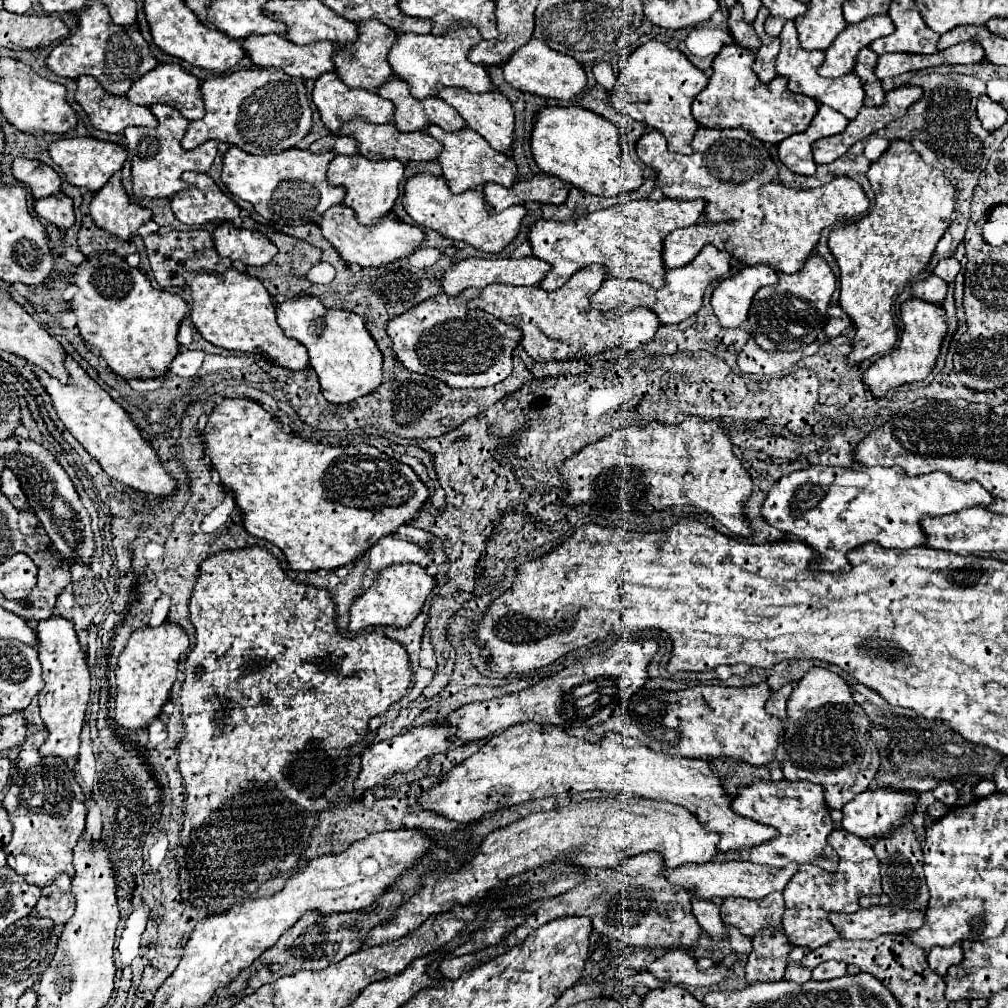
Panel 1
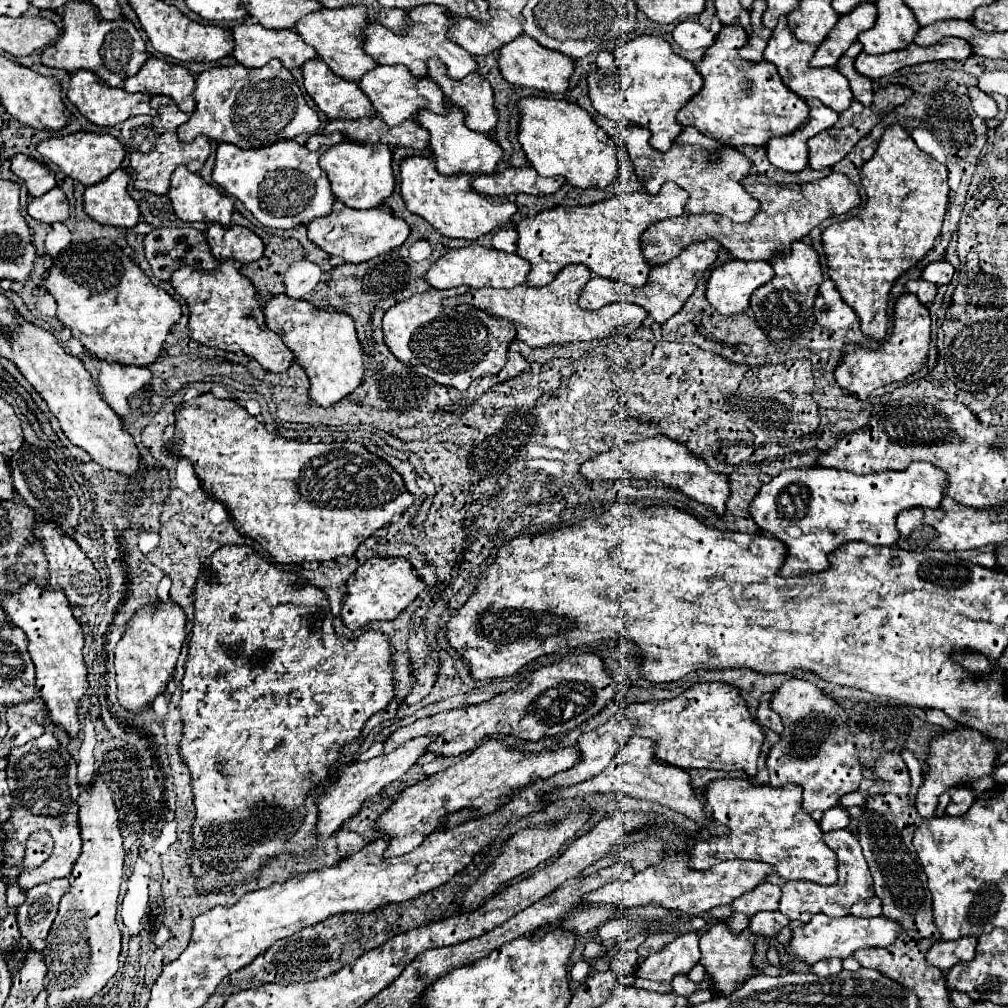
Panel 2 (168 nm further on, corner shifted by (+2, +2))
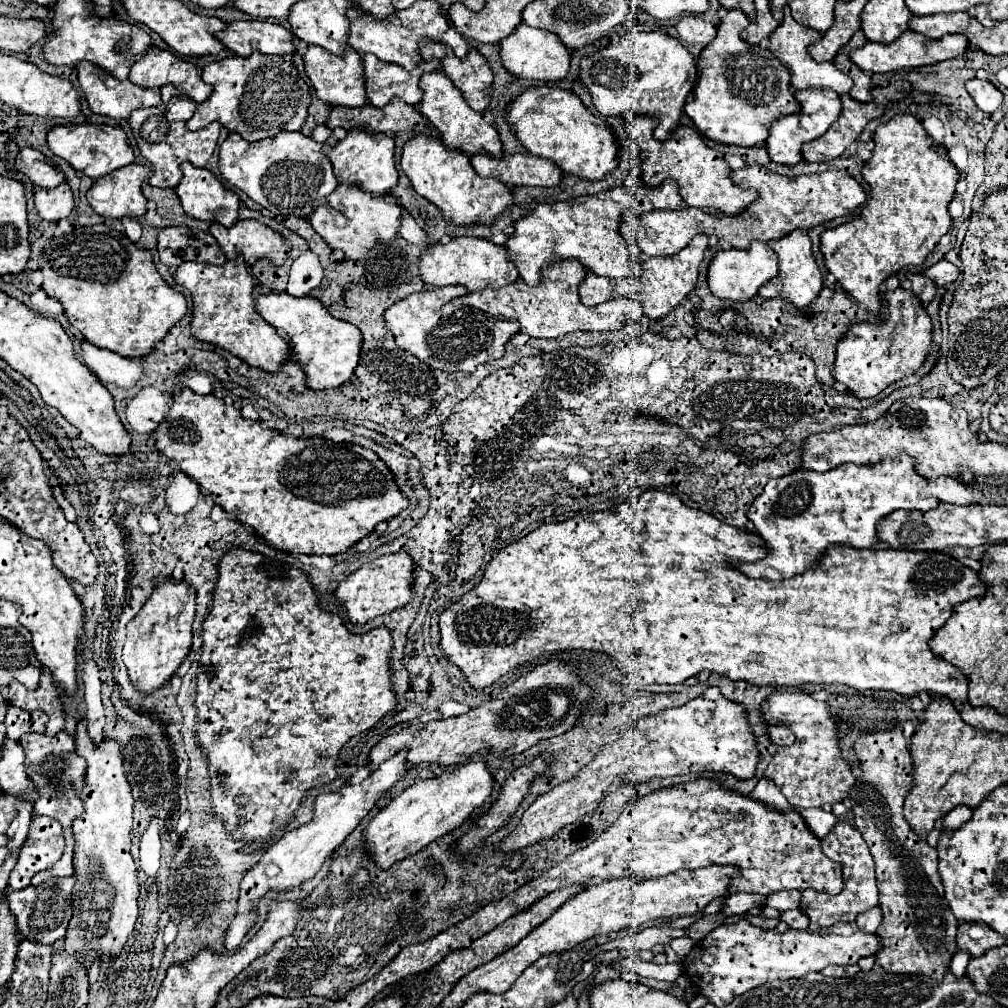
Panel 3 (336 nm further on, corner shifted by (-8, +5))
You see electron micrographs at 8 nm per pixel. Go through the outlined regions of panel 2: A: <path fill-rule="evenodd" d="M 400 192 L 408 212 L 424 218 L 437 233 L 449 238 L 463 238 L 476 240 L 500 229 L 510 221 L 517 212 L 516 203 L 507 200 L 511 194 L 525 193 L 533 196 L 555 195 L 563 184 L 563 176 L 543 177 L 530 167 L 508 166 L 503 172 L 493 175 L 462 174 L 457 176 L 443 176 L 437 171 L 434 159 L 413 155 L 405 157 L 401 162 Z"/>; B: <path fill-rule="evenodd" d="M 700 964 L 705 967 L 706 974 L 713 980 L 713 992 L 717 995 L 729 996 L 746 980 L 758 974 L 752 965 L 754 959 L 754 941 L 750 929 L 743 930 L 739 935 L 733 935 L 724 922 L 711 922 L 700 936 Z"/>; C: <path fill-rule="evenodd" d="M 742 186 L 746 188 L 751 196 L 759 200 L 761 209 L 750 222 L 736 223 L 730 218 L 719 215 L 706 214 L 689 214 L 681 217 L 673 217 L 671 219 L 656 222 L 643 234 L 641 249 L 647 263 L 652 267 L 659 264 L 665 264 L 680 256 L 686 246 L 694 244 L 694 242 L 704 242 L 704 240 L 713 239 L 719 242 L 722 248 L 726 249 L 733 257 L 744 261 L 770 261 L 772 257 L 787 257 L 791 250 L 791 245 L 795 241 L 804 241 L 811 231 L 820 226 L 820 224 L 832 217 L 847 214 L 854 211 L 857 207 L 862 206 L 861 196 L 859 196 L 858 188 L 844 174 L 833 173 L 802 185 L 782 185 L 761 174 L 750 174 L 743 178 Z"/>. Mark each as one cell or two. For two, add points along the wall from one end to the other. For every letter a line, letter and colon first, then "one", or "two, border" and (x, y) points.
A: two, border (471, 176), (470, 184), (479, 193), (505, 197)
B: one
C: one

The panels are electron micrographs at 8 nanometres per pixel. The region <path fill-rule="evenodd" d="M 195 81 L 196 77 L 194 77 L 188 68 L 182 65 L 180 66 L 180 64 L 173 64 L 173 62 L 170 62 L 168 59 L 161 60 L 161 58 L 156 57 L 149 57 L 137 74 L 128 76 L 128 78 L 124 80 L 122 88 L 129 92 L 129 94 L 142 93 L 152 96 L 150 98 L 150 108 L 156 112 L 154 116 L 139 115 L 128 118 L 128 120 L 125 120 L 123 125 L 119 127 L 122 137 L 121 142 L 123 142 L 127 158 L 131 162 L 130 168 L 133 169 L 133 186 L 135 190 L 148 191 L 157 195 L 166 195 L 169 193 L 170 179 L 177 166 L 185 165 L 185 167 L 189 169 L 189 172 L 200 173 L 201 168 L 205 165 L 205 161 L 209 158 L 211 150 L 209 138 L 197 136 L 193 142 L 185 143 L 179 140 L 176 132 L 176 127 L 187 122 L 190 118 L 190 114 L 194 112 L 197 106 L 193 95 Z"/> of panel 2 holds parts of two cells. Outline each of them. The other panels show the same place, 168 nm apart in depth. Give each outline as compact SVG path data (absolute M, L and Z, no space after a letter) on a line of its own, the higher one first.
M149 57L143 67L124 80L122 88L129 94L162 95L172 98L179 110L190 115L197 106L193 91L196 77L188 68L168 59Z
M154 95L150 98L150 108L156 112L156 115L139 115L123 122L123 125L119 127L121 142L131 162L130 168L133 169L135 190L166 195L169 193L170 179L177 166L185 165L189 172L200 173L210 156L210 139L205 136L197 136L191 143L179 140L176 127L187 122L190 115L179 110L172 98Z

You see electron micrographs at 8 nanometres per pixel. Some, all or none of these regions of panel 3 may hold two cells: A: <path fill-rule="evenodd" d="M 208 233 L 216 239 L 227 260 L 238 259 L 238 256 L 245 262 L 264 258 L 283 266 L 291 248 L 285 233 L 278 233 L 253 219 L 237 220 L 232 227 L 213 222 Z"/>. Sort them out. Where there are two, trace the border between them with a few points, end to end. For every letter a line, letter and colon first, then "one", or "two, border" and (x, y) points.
A: one

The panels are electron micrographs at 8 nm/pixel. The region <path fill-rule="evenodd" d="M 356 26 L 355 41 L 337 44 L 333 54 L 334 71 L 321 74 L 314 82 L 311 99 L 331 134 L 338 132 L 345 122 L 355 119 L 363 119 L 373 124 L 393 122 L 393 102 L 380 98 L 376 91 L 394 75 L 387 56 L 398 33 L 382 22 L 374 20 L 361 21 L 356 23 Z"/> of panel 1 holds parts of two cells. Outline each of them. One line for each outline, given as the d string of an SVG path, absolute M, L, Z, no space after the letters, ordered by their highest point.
M374 20L361 21L356 23L356 26L357 38L355 41L337 44L337 49L333 54L334 72L341 78L341 81L353 89L376 92L378 87L385 85L388 78L394 75L387 56L398 33L389 29L389 26L385 26L382 22Z
M334 71L321 74L314 82L313 94L311 99L320 112L323 124L335 134L345 122L355 119L363 119L373 124L387 124L393 122L395 106L393 102L380 98L376 92L369 90L353 89L341 81Z

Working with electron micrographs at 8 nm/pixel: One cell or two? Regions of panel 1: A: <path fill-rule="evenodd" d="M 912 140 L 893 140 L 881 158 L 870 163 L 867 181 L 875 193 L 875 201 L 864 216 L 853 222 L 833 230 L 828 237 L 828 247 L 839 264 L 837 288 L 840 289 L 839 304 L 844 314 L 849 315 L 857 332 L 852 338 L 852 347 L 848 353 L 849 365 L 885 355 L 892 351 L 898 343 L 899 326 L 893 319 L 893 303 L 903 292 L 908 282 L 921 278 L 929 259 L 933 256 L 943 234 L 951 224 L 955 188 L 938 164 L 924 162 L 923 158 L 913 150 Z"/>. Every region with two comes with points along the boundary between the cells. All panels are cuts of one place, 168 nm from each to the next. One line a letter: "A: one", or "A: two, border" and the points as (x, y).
A: one

